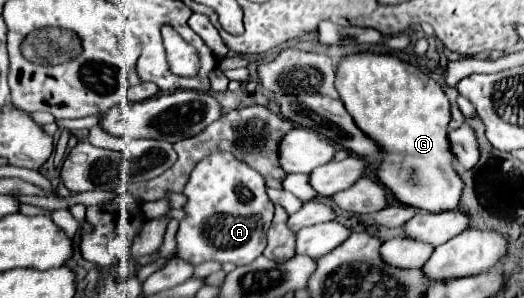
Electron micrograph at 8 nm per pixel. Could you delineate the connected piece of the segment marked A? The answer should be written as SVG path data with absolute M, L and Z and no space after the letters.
M213 152L205 156L191 172L183 194L187 198L187 204L183 206L185 218L179 220L179 230L177 230L177 256L189 264L199 264L205 260L225 260L233 262L237 266L253 262L257 256L263 254L265 250L265 232L273 220L275 206L267 196L267 186L261 174L253 172L249 164L243 160L235 158L231 152Z

